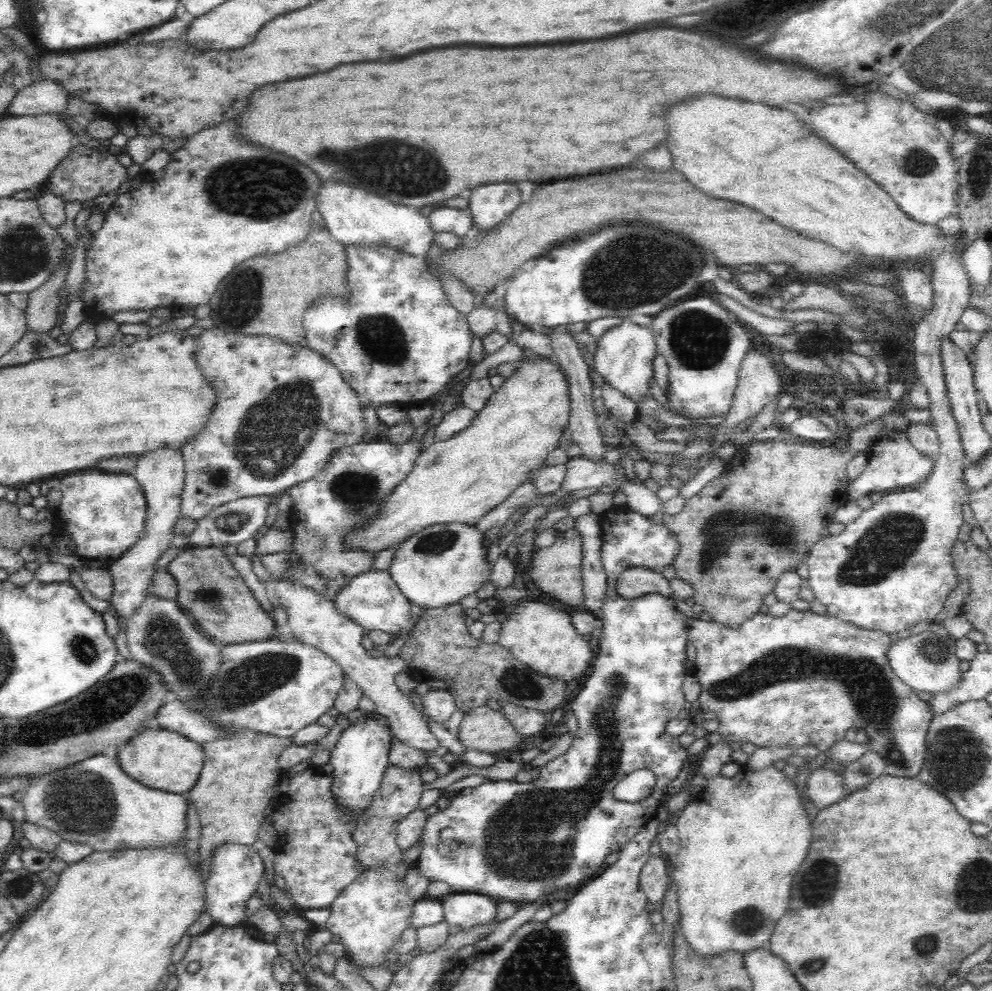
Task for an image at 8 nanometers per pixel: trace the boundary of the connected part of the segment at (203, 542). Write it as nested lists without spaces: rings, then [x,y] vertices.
[[[244,496],[213,508],[204,518],[199,520],[196,530],[189,536],[189,547],[218,547],[220,544],[240,544],[244,540],[254,538],[266,522],[268,506],[275,502],[276,496]]]

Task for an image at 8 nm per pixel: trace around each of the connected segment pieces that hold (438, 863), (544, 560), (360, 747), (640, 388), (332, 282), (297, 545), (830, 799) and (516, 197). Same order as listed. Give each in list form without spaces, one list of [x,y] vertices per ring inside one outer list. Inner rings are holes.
[[[608,510],[600,516],[600,521],[604,540],[601,563],[608,579],[608,590],[606,604],[598,617],[603,635],[598,640],[599,648],[595,649],[592,674],[572,701],[578,730],[564,754],[537,767],[536,779],[524,783],[514,779],[488,779],[480,786],[458,790],[446,808],[426,818],[420,836],[420,853],[413,866],[430,882],[446,882],[452,893],[478,893],[512,902],[534,902],[540,896],[582,886],[590,876],[602,870],[600,867],[606,856],[624,848],[642,824],[656,817],[660,807],[658,798],[689,764],[686,749],[667,734],[668,722],[676,720],[685,709],[683,680],[687,676],[689,620],[676,608],[673,600],[660,593],[626,599],[616,591],[616,579],[631,566],[645,566],[662,573],[671,565],[678,552],[676,537],[668,529],[652,523],[647,516],[630,510]],[[640,769],[654,773],[655,785],[650,796],[637,803],[619,801],[613,795],[613,788],[628,774]],[[456,824],[470,830],[470,844],[462,842],[452,856],[444,856],[438,850],[440,834]]]
[[[572,527],[566,531],[559,531],[555,542],[541,549],[534,549],[531,563],[528,568],[528,580],[548,598],[568,608],[576,609],[583,604],[582,589],[582,561],[583,546],[582,535]]]
[[[375,709],[365,713],[362,722],[350,725],[338,738],[338,743],[331,750],[329,763],[333,766],[333,793],[336,800],[349,812],[362,814],[372,802],[381,784],[383,774],[389,765],[388,754],[392,744],[392,730],[388,720]]]
[[[613,321],[599,338],[599,346],[593,356],[593,365],[596,372],[611,388],[618,390],[638,406],[647,397],[652,396],[650,389],[656,355],[655,336],[648,326],[638,325],[632,321],[624,321],[622,324]]]
[[[315,221],[311,224],[307,239],[300,246],[288,248],[282,254],[246,260],[230,276],[226,276],[210,300],[210,318],[214,326],[222,332],[278,336],[286,344],[296,344],[305,338],[304,313],[317,300],[349,299],[349,266],[345,248],[327,228],[320,227]]]
[[[383,435],[369,443],[356,443],[352,446],[342,447],[328,461],[327,467],[313,476],[310,480],[297,484],[286,490],[286,494],[292,497],[294,514],[298,516],[298,522],[292,522],[287,529],[292,532],[290,544],[291,554],[297,560],[302,569],[310,573],[320,575],[320,579],[326,579],[326,589],[322,596],[334,604],[340,592],[360,574],[374,570],[374,560],[378,552],[364,552],[359,548],[353,548],[347,538],[362,525],[367,525],[375,519],[383,509],[383,504],[388,495],[408,476],[420,450],[420,442],[408,441],[394,446]]]
[[[815,769],[808,776],[805,791],[816,810],[824,810],[842,800],[842,775],[832,770]]]
[[[486,184],[466,194],[473,214],[473,231],[496,228],[520,203],[521,192],[516,184]]]

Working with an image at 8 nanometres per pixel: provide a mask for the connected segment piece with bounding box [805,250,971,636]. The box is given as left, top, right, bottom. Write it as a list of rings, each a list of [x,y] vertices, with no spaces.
[[[952,250],[952,254],[944,254],[934,260],[929,271],[934,306],[925,319],[919,320],[913,340],[915,370],[926,388],[929,422],[938,435],[938,454],[934,458],[930,474],[918,489],[912,489],[907,494],[900,491],[885,494],[870,508],[862,510],[861,514],[848,523],[839,534],[829,534],[809,548],[808,576],[805,581],[813,597],[826,607],[826,615],[834,616],[863,630],[884,632],[888,636],[898,635],[903,630],[909,631],[917,624],[935,623],[936,616],[944,610],[949,594],[956,589],[959,581],[953,564],[953,546],[958,541],[958,531],[964,522],[960,506],[963,502],[968,502],[968,489],[960,481],[964,472],[962,458],[965,452],[945,384],[940,344],[944,336],[949,336],[950,332],[960,327],[960,317],[970,307],[971,288],[962,258],[959,252]]]

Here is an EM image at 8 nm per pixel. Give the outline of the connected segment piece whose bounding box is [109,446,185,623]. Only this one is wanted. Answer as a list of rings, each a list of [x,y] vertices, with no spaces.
[[[174,446],[174,448],[158,448],[158,450],[152,450],[152,452],[146,450],[146,452],[142,452],[144,456],[138,456],[136,468],[132,473],[143,488],[147,502],[147,517],[145,533],[142,535],[142,538],[119,559],[109,562],[109,574],[111,574],[114,586],[114,593],[112,600],[109,601],[109,608],[116,612],[115,615],[121,619],[122,623],[128,620],[133,612],[136,611],[136,608],[139,608],[139,605],[147,598],[149,593],[148,582],[150,582],[152,574],[155,572],[154,560],[158,560],[162,552],[169,548],[172,526],[174,526],[176,518],[181,515],[181,496],[185,485],[185,464],[181,450],[182,448],[177,446]]]

